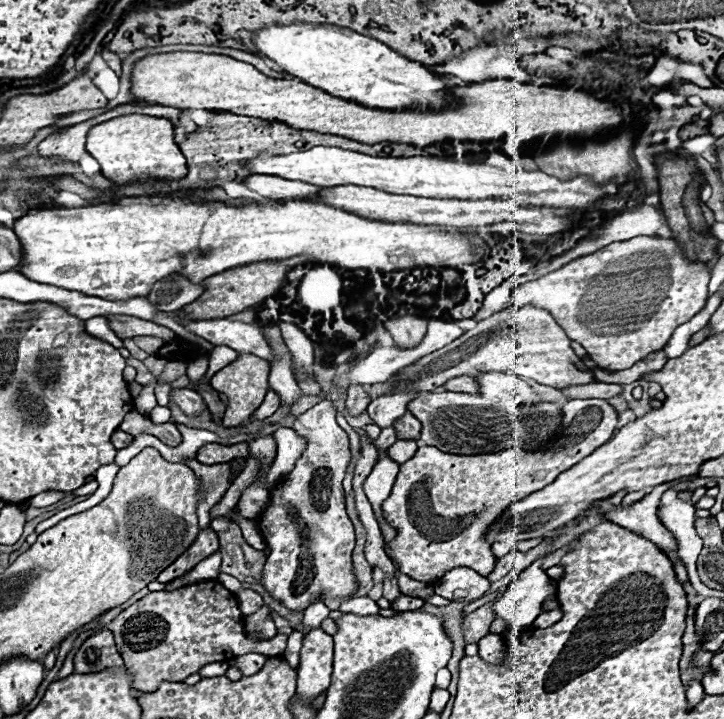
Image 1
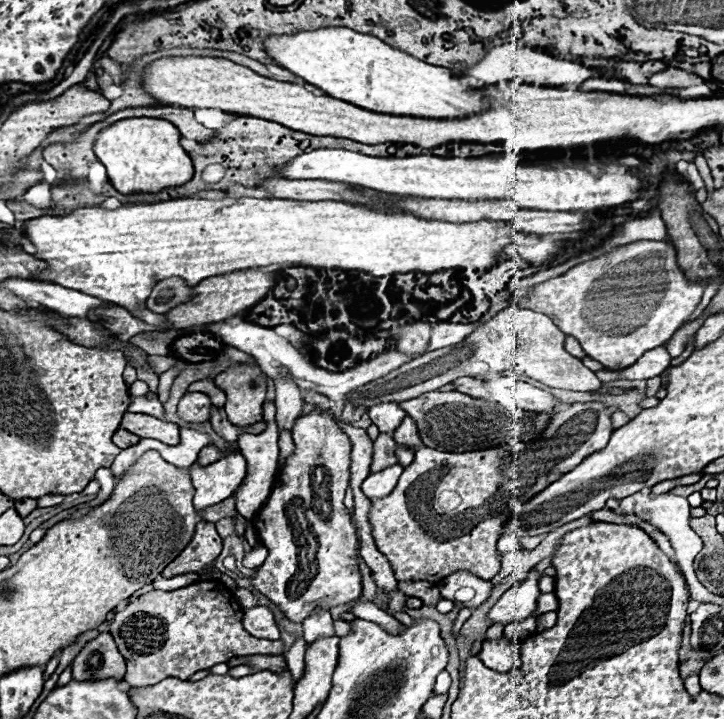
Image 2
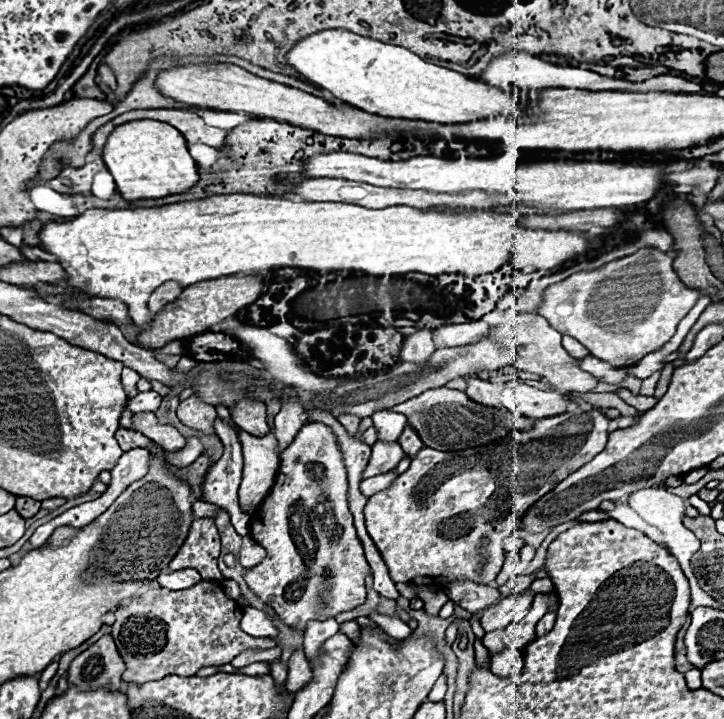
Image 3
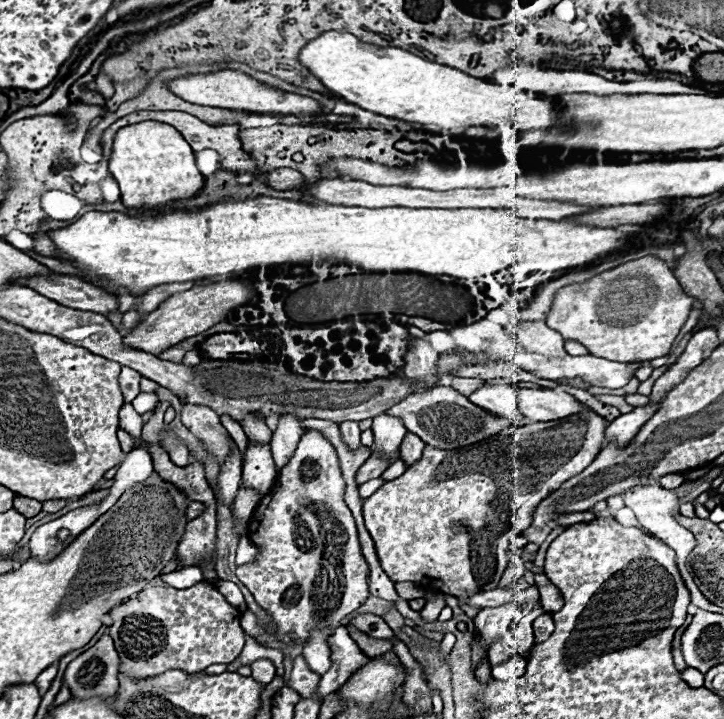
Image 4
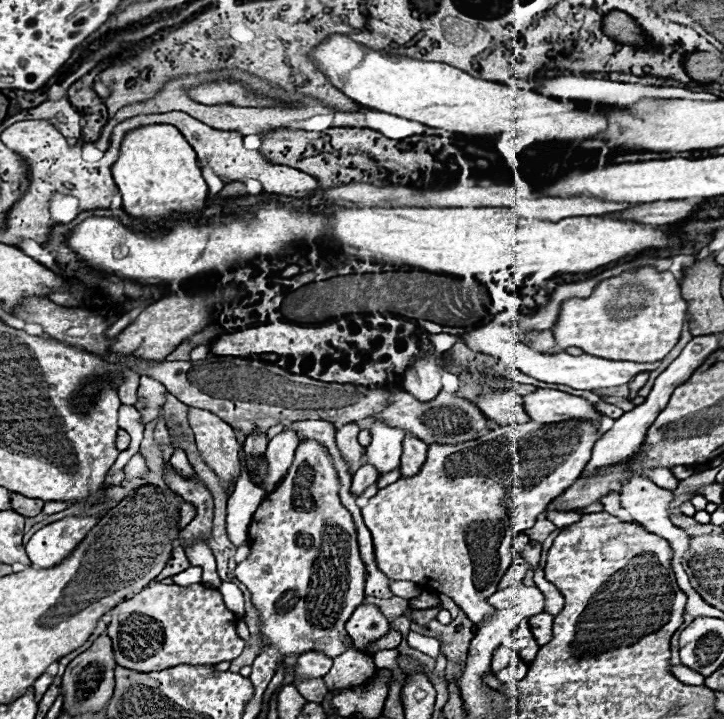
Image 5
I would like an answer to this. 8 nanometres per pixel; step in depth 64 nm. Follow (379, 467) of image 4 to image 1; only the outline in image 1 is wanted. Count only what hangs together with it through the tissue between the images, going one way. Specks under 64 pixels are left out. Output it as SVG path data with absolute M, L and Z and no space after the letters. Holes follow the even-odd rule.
M390 426L390 428L382 428L382 434L378 436L376 446L378 446L382 452L386 452L386 450L396 442L396 440L398 440L398 436L396 436L394 426Z

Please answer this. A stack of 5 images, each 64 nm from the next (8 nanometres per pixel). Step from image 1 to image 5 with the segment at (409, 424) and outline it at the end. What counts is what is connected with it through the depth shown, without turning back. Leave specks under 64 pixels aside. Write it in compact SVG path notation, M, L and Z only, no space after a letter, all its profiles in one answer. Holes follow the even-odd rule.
M404 438L404 442L402 442L402 462L400 462L402 476L412 476L420 470L422 462L426 460L426 450L428 450L428 444L424 444L422 440Z

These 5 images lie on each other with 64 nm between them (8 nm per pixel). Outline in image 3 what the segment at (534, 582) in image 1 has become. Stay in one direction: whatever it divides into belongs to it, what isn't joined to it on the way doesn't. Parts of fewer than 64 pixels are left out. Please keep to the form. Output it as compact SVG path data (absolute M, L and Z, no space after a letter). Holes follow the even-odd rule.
M530 588L518 590L516 594L504 598L496 606L492 606L492 608L482 612L482 618L480 618L482 628L486 632L490 632L490 630L504 630L510 622L522 620L528 614L528 610L530 610L532 600L534 600L534 594L530 592Z

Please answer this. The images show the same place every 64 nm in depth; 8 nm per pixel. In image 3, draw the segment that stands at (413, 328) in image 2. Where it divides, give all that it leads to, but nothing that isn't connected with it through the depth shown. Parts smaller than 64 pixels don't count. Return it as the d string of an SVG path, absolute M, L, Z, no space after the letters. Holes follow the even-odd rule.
M416 328L414 334L404 336L402 342L402 350L400 350L400 358L404 362L426 362L430 358L430 354L434 352L434 342L432 342L432 330L428 328Z

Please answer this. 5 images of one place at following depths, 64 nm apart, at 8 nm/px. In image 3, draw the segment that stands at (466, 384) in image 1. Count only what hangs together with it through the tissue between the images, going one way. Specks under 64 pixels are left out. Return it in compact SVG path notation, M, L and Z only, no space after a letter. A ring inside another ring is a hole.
M466 376L466 394L478 402L478 404L486 404L486 406L502 406L500 400L498 400L498 388L496 384L488 382L488 380L482 380L482 378L472 378L472 376Z

